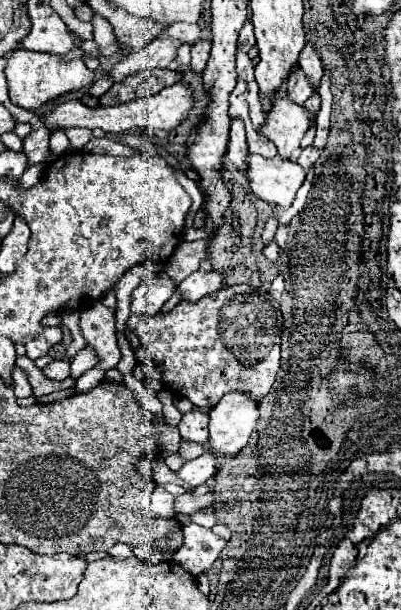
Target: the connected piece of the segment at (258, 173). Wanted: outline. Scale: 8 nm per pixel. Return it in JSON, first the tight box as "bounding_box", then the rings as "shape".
{"bounding_box":[249,153,303,209],"shape":[[[255,153],[249,155],[249,189],[271,205],[279,205],[283,209],[291,207],[303,179],[303,169],[291,159],[281,159],[279,155],[275,159],[265,159]]]}

